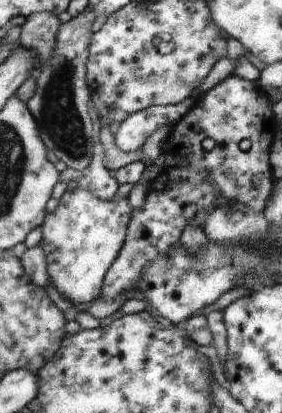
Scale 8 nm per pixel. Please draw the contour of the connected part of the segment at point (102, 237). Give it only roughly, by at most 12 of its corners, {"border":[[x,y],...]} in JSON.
{"border":[[64,192],[41,224],[49,279],[92,302],[124,246],[127,197]]}

